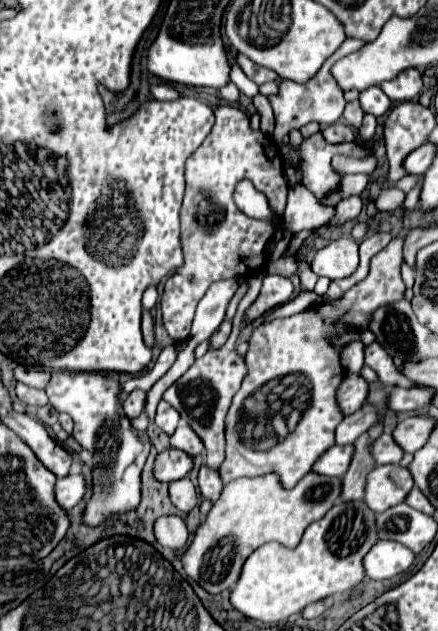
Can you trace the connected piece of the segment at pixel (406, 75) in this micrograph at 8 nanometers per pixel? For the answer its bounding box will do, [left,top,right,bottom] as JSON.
[380,68,422,102]

